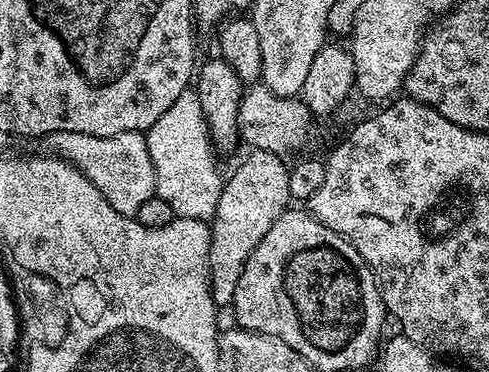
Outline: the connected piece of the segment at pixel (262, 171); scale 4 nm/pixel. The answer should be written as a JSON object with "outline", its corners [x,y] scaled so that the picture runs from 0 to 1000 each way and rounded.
{"outline":[[[532,398],[507,411],[505,430],[493,433],[481,465],[458,481],[444,565],[427,594],[427,737],[436,812],[444,823],[479,820],[485,758],[493,758],[493,726],[501,726],[509,683],[517,683],[526,651],[550,629],[550,608],[558,608],[558,597],[566,597],[566,586],[589,567],[599,538],[591,500],[591,441],[579,433],[581,422],[573,411],[544,409]]]}

